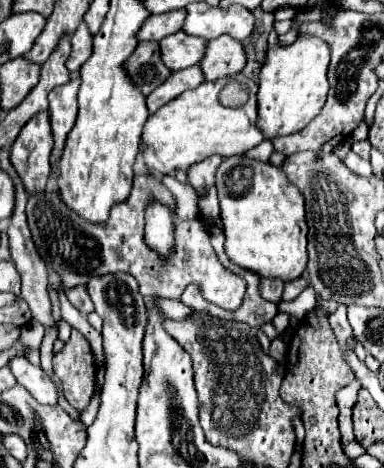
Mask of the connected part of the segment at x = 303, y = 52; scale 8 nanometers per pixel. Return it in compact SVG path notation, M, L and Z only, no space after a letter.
M274 30L268 36L267 58L259 72L259 120L257 126L265 134L265 138L289 136L305 128L323 108L329 82L327 68L331 60L331 48L325 40L317 36L299 34L293 44L281 46Z

